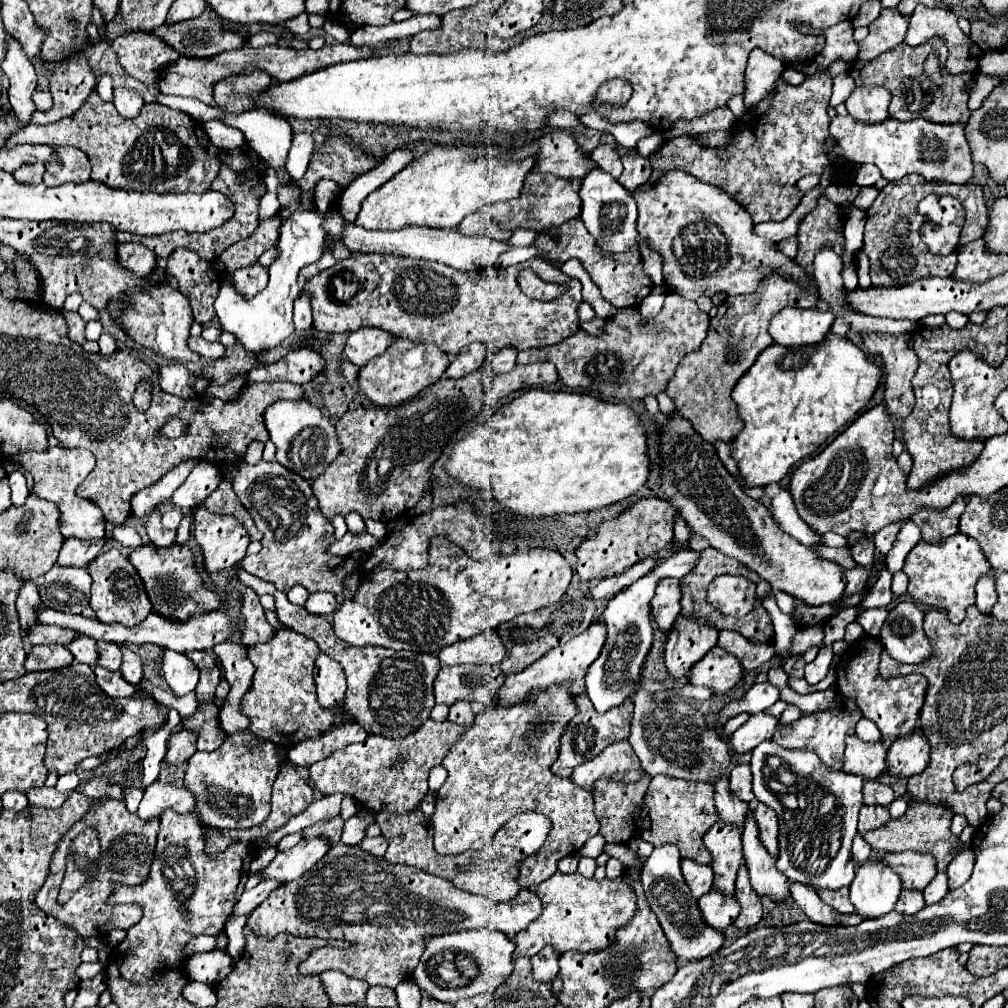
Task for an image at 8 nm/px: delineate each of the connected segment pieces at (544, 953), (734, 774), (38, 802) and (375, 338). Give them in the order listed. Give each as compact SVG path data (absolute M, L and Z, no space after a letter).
M545 946L541 952L537 952L533 958L531 958L531 964L533 964L533 978L537 982L553 982L559 974L559 954L553 950L553 946Z
M739 764L739 766L735 766L735 768L731 770L731 774L729 774L731 790L733 790L741 800L745 800L745 802L749 802L749 804L755 800L753 790L751 790L751 780L753 780L753 776L751 776L749 764Z
M45 786L43 788L31 788L27 792L27 798L29 798L31 806L45 806L45 808L59 808L67 800L65 794L57 792L55 788L45 788Z
M361 328L349 334L343 354L351 364L361 368L375 356L383 354L391 340L393 336L389 332L383 332L381 328Z

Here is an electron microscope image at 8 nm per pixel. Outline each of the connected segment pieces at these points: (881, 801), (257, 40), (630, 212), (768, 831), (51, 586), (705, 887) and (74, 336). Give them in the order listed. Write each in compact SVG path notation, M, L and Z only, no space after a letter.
M867 780L863 784L863 798L867 806L889 806L895 800L895 792L891 786L881 784L879 780Z
M263 32L255 35L248 35L248 46L259 48L266 45L273 45L279 42L279 37L272 32Z
M599 166L589 170L587 176L583 178L579 198L581 198L581 220L603 252L617 254L623 250L639 250L635 200L629 190L625 190L615 178L611 178L611 174L599 170Z
M757 802L753 806L753 816L755 816L757 826L759 826L761 844L767 848L767 852L771 856L777 856L779 848L777 848L777 814L775 814L775 810Z
M53 566L39 584L41 602L61 612L81 614L89 604L91 576L85 568Z
M685 858L685 860L681 860L681 870L683 870L683 878L685 878L685 882L691 888L691 894L695 898L701 898L703 894L707 894L711 890L711 884L713 884L711 866L691 862Z
M61 310L61 314L63 314L63 318L67 318L67 328L69 328L69 338L71 338L71 342L83 346L83 344L85 344L85 334L83 334L83 330L85 330L85 320L83 320L77 312Z

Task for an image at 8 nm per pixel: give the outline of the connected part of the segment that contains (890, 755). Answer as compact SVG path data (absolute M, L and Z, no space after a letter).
M921 728L903 738L895 738L887 752L887 772L893 776L915 776L929 764L929 742Z

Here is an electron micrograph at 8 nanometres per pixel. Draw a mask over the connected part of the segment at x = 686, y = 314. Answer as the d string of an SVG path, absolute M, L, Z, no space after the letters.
M669 292L661 312L645 326L639 326L639 312L615 314L607 318L605 334L591 336L585 330L577 330L573 336L547 348L523 350L517 356L519 364L537 360L549 360L557 366L559 380L575 390L587 390L605 400L641 400L645 396L657 396L675 376L675 370L685 354L699 350L709 330L709 314L701 312L695 302Z

